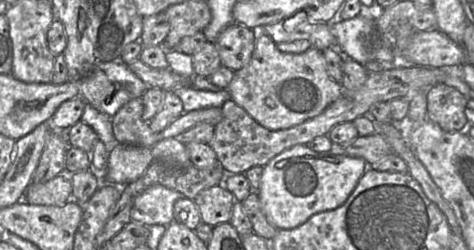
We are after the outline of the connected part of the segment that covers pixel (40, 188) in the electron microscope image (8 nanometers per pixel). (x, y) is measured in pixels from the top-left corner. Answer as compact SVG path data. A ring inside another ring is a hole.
M62 173L44 183L31 182L21 201L33 205L64 205L73 199L70 174L73 173Z

